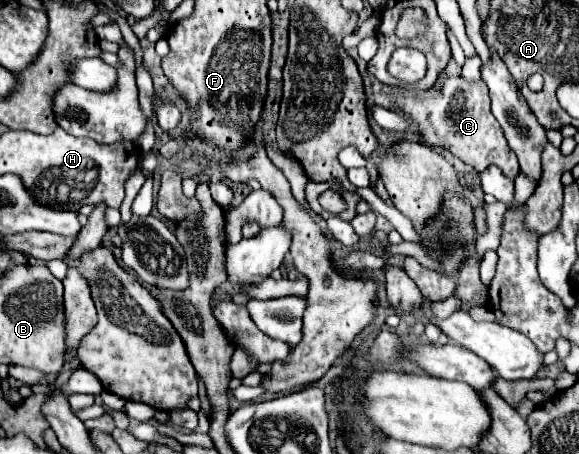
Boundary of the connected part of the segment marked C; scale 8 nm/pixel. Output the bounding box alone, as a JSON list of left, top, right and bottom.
[394,78,518,178]

